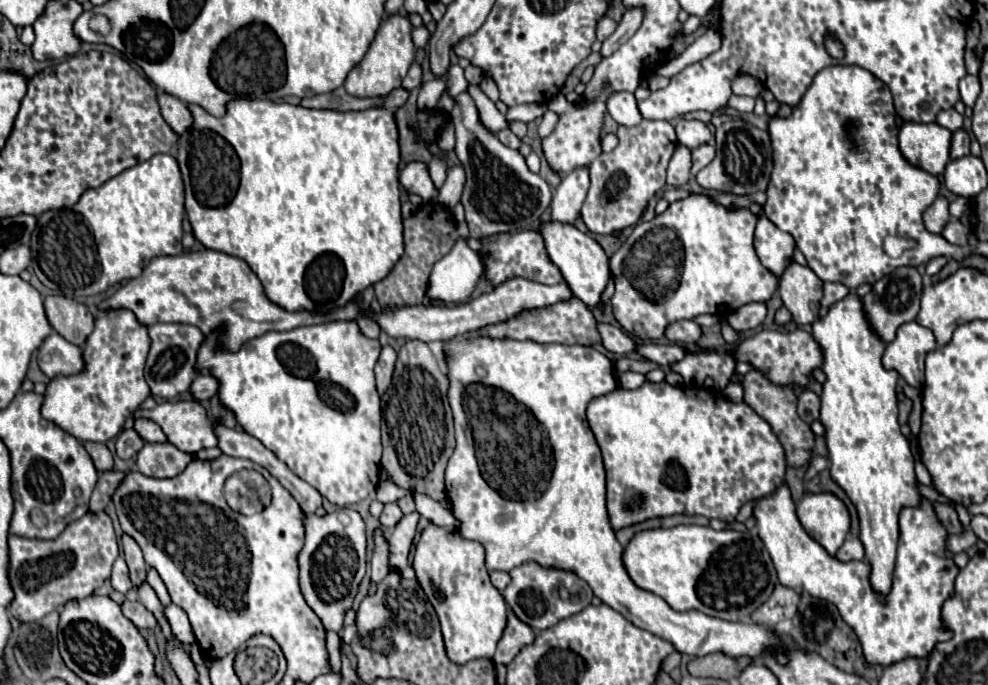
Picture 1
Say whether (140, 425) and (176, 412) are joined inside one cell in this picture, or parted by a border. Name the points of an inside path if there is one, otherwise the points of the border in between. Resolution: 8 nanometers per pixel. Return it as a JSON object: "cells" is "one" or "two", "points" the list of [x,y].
{"cells":"two","points":[[136,418],[145,417],[155,421],[164,431],[167,442]]}

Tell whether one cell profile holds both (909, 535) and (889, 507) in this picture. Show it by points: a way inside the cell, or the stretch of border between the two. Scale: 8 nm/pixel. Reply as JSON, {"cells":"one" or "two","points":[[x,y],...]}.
{"cells":"two","points":[[865,558],[872,566],[870,575],[872,587],[877,592],[888,593],[892,584],[899,545],[900,511],[904,507],[918,505],[922,498]]}

